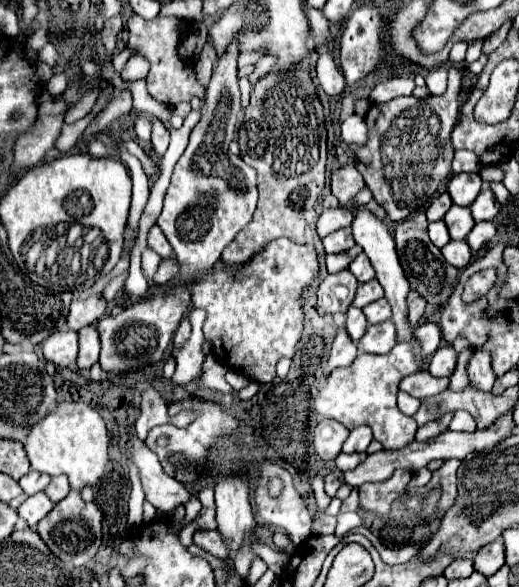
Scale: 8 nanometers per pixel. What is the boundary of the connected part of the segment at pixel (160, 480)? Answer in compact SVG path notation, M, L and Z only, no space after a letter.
M134 405L128 413L128 423L130 423L130 457L140 469L140 479L144 485L146 499L162 511L172 511L180 505L186 505L192 499L192 493L174 477L168 477L158 461L158 457L146 449L146 443L142 443L136 433L134 433L134 421L138 417L138 407Z

